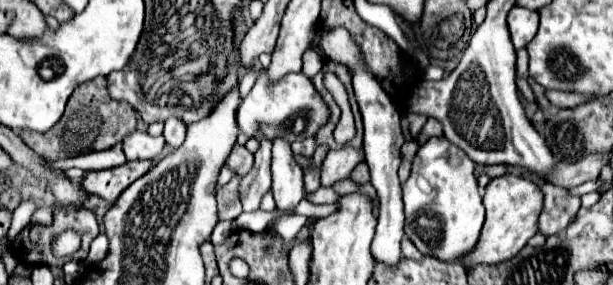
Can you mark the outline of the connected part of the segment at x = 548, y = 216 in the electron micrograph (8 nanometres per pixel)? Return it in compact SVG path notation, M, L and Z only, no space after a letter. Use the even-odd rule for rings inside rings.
M546 182L544 192L544 210L540 214L540 232L548 238L562 232L580 210L580 198L570 194L566 188Z

